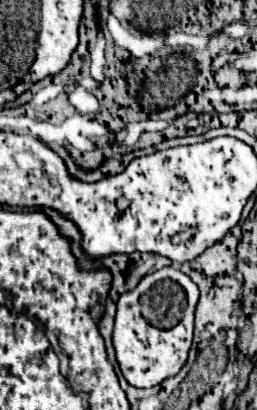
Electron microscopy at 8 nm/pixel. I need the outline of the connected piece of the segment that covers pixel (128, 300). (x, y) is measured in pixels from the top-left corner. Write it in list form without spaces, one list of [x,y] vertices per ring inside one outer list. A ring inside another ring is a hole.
[[[171,266],[143,276],[137,290],[129,290],[117,300],[113,346],[119,368],[131,386],[149,388],[181,370],[193,342],[197,300],[195,282]]]

